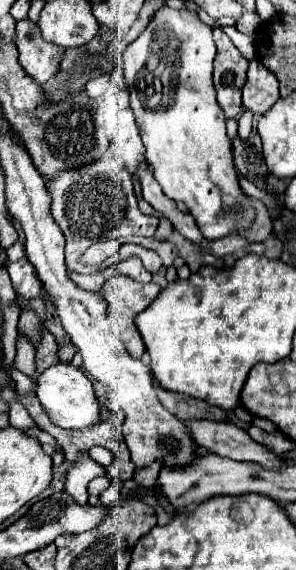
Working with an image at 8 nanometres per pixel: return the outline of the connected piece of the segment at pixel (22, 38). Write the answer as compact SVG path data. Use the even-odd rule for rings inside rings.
M28 19L16 23L16 47L18 63L36 83L46 83L60 71L64 49L46 43L36 23Z

